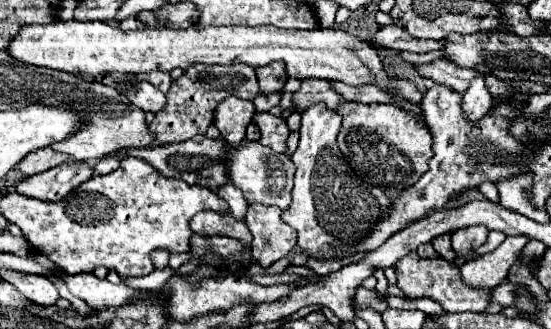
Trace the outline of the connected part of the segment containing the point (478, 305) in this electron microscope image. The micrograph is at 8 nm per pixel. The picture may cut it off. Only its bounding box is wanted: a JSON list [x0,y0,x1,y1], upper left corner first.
[397,252,489,312]

